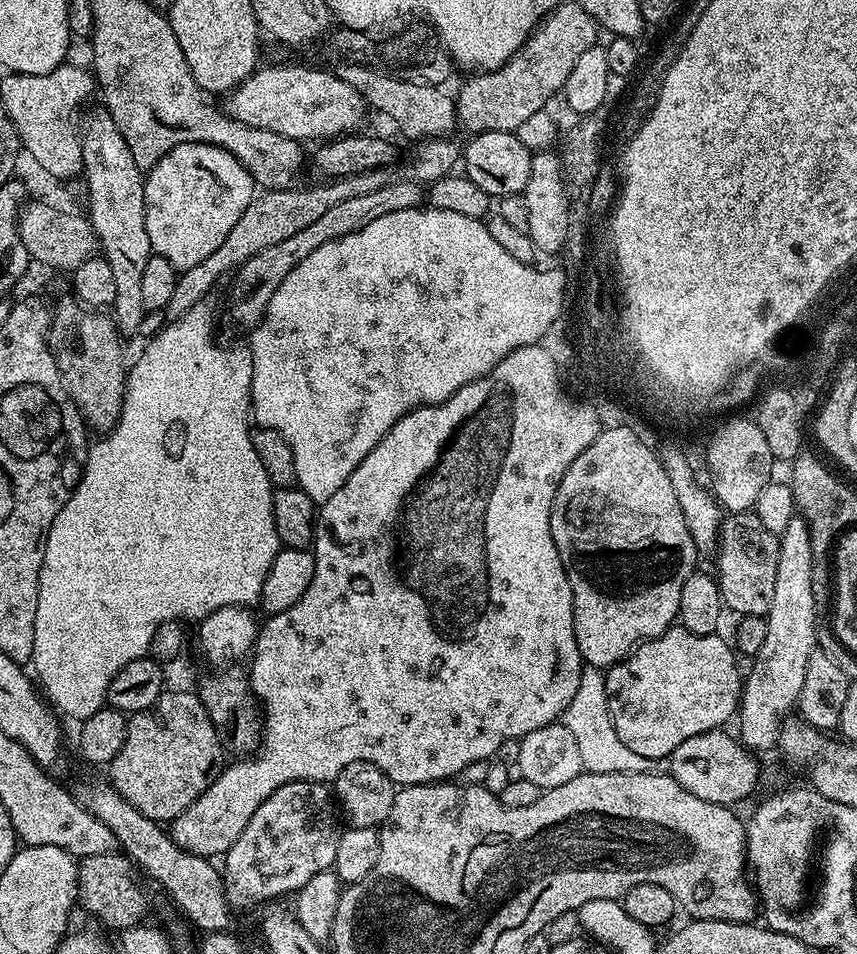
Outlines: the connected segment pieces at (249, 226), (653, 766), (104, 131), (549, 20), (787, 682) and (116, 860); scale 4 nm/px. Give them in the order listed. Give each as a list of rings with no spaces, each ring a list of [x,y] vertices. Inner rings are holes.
[[[383,167],[372,168],[369,172],[341,176],[331,182],[316,182],[320,184],[312,184],[309,188],[296,188],[297,186],[273,188],[253,196],[250,206],[242,210],[242,218],[238,218],[238,223],[230,229],[230,234],[226,234],[222,246],[218,246],[218,250],[214,250],[210,258],[198,262],[198,266],[185,268],[177,275],[174,294],[170,297],[166,309],[167,315],[170,314],[169,317],[175,318],[186,314],[194,305],[205,299],[204,295],[219,282],[224,272],[230,268],[237,269],[254,254],[298,234],[298,230],[310,226],[310,222],[329,212],[336,203],[359,198],[361,194],[370,194],[373,190],[386,186],[390,182],[390,176],[384,171]]]
[[[585,665],[580,672],[578,690],[565,710],[562,723],[575,734],[580,748],[582,767],[594,773],[650,773],[669,775],[672,761],[669,757],[662,759],[642,758],[623,745],[618,732],[614,730],[613,720],[609,714],[609,702],[606,698],[604,672],[592,665]]]
[[[106,110],[92,112],[82,120],[82,180],[88,183],[88,212],[92,229],[96,231],[99,247],[104,259],[110,262],[110,271],[114,273],[114,302],[110,309],[114,323],[121,333],[136,332],[140,322],[146,318],[142,306],[142,270],[146,262],[154,255],[150,246],[150,234],[146,234],[146,214],[144,213],[144,182],[142,170],[137,167],[130,150],[126,146],[126,138],[114,126],[114,118]]]
[[[579,2],[572,4],[559,3],[555,11],[546,16],[540,27],[529,36],[527,42],[520,48],[519,52],[500,68],[493,72],[481,72],[469,75],[468,81],[460,88],[460,93],[455,93],[456,120],[458,124],[468,131],[468,134],[478,132],[516,132],[530,118],[530,114],[545,111],[548,99],[552,95],[563,93],[566,78],[570,78],[574,65],[578,58],[586,54],[586,50],[597,47],[596,32],[598,25],[594,17],[582,10]]]
[[[793,518],[786,530],[782,530],[780,549],[778,550],[778,578],[774,582],[774,602],[770,602],[767,614],[768,629],[766,643],[756,656],[751,657],[752,669],[747,669],[742,680],[738,721],[740,732],[738,739],[745,748],[753,753],[761,754],[767,748],[775,749],[780,739],[780,726],[789,715],[788,712],[797,707],[802,694],[802,681],[806,679],[806,666],[812,653],[817,651],[816,644],[816,603],[814,602],[814,586],[812,585],[812,551],[810,550],[810,530],[807,522],[802,518]]]
[[[119,851],[83,857],[77,863],[76,899],[96,920],[108,928],[134,928],[148,912],[148,896],[140,885],[141,873],[127,856]]]

